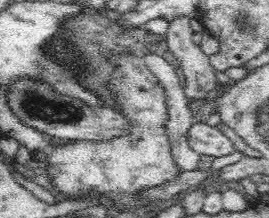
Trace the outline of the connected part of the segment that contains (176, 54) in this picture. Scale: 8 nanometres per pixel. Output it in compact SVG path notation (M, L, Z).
M191 18L168 21L163 47L179 63L183 75L183 92L190 99L205 99L218 85L218 73L209 66L206 55L193 40Z

